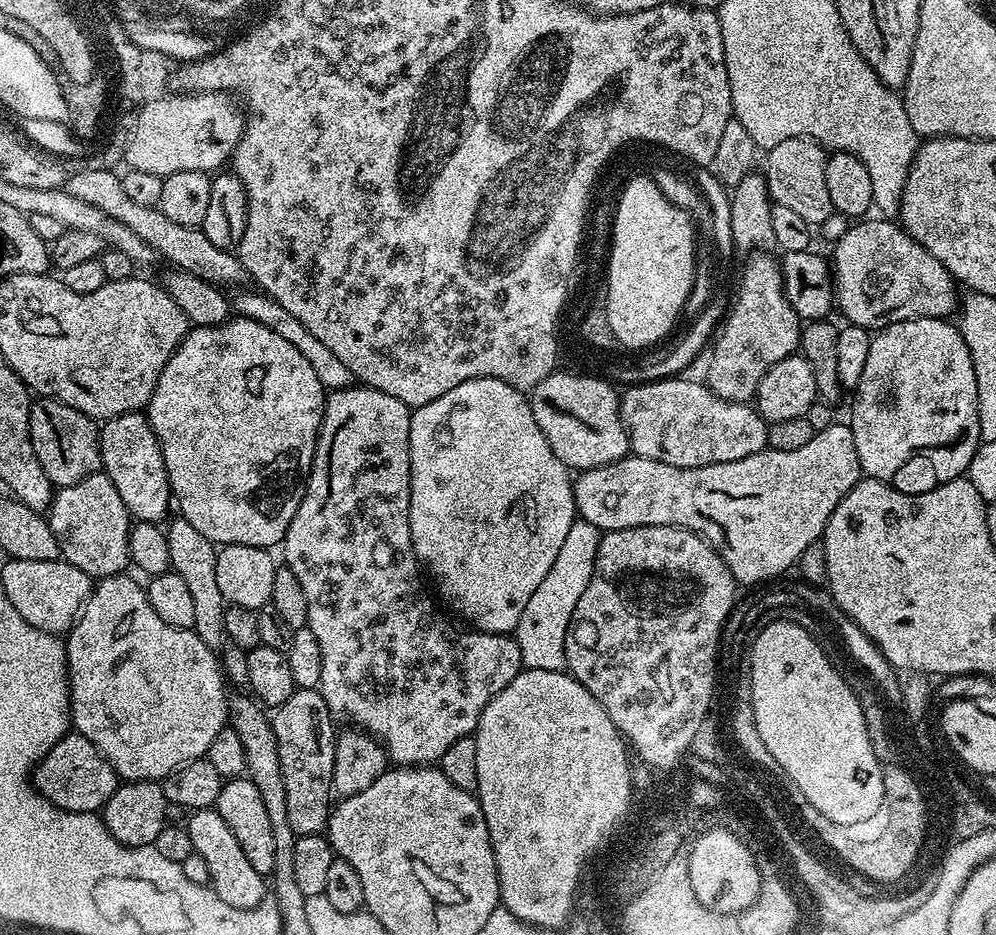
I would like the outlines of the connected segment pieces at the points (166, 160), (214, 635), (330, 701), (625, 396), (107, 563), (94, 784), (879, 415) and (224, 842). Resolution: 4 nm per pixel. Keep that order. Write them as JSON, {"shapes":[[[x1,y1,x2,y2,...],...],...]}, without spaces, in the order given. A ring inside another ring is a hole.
{"shapes":[[[225,93,179,95,156,97,152,106,146,106,140,122,132,122,138,127,138,134,129,135,124,150,125,163,131,169,163,178,176,172,212,172,231,157,246,123,241,107,232,107]],[[183,518,169,519,166,524,168,533,168,545,170,546,171,571,177,572,186,582,190,589,190,598,194,602,194,626,192,631,206,642,206,646,213,650,219,650,224,647,226,637,224,634,224,610,225,603,222,598,222,590,218,590,218,581,214,574,216,565,217,545,208,540,190,522]],[[353,386,329,391,324,406,324,417,320,423,320,433,316,439,316,453,312,469,308,475,308,485,304,488,304,497,294,514,284,535,282,551,283,563,294,570,298,583,306,593,308,603,308,628,318,638,318,650,322,650,322,678,319,691,337,721,349,720,349,725,363,730,376,737,384,745,388,759,396,766,432,766,435,765,450,746,463,736,475,733,482,710,490,702,492,696,498,695,522,670,522,654,518,650,518,642,511,635,499,632,478,632,475,628,465,627,464,636,456,629,457,621,447,611,436,609,437,601,428,597,424,584,420,581,422,568,412,548,410,538,410,522,408,507,410,506,410,418,412,409,398,398,390,398,390,394,382,394,382,390,374,390,367,386]],[[669,378,666,380,654,380,651,384,637,384,623,389,620,396,620,417,624,428,628,431,628,447,633,453,642,458,650,458,654,462,666,462,675,468,697,468,698,466,710,466,718,462,738,462,738,458,746,458,755,452,762,452,768,447,768,424,755,407,747,403,739,404,718,398,709,390,707,383,696,380,680,380,684,378]],[[103,470,90,474,82,482,59,489,46,515,54,538,58,538,61,557,78,566,87,576,118,576,129,567,130,517,118,490,114,490,114,482,110,482]],[[69,731,34,769,34,787,41,796,67,812,99,813,118,787,116,767,81,732]],[[919,316,913,320,903,320,887,324,872,336,870,355,866,357,866,366,862,370,862,378,854,389,856,401,852,404,852,420,850,427,854,434,854,446,858,446,858,462,860,471,867,479,880,480,883,484,891,484,899,492,906,494,922,494,929,492,951,480,961,479,970,466,970,458,974,458,976,447,980,445,980,427,978,426,978,378,974,378,974,362,970,358,970,350,962,338,959,327,955,323,938,316]],[[215,807,195,809,187,817,186,827,190,834,193,852,197,852,202,862,206,862,206,867,210,869,211,889,230,906,247,909,259,906,266,897,265,873,250,866,250,858,246,858,238,838,234,838,230,826,226,826,222,814,218,814]]]}

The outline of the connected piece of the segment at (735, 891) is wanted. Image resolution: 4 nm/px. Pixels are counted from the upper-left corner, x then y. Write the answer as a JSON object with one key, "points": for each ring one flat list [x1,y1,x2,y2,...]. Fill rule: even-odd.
{"points":[[712,832,712,836,701,836,693,839,692,851,689,854,690,884,694,888,694,894,702,906,710,911,723,914,743,914,752,907,759,897,761,867,753,849,746,845,737,836,724,836,724,832]]}

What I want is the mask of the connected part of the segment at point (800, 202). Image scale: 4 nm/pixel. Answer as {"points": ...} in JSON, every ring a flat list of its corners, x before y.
{"points":[[805,136,786,138,786,142,778,142,778,146,767,149,766,156,766,191,773,201,794,210,801,218,806,218,810,225,819,226,824,223,834,212,826,187,826,162,829,153,824,145,817,140,807,140]]}

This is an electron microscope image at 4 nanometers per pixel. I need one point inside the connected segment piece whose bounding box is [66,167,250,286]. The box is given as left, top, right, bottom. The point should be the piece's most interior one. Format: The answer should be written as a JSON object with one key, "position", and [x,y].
{"position":[188,249]}

